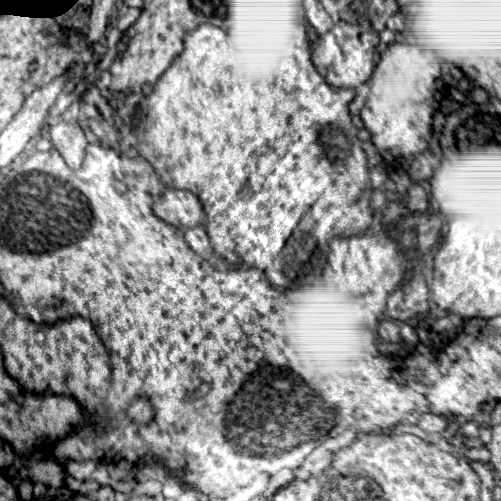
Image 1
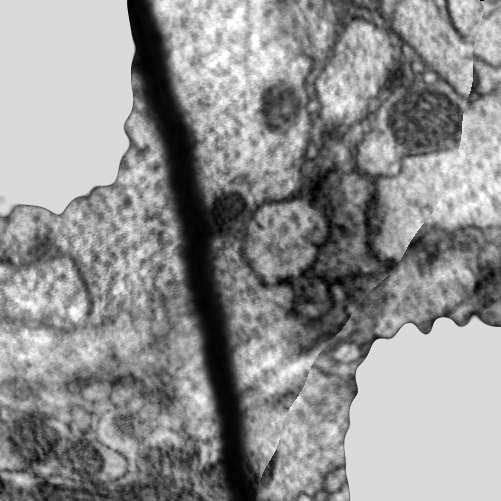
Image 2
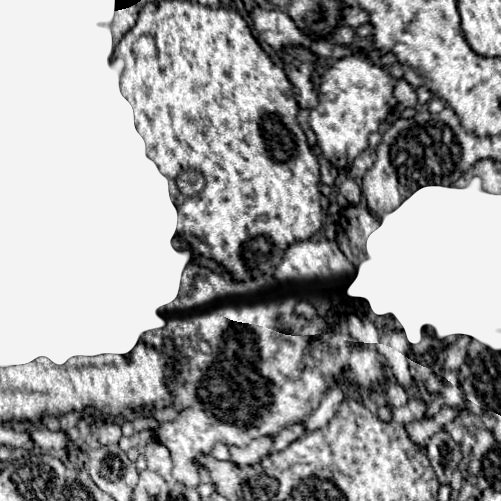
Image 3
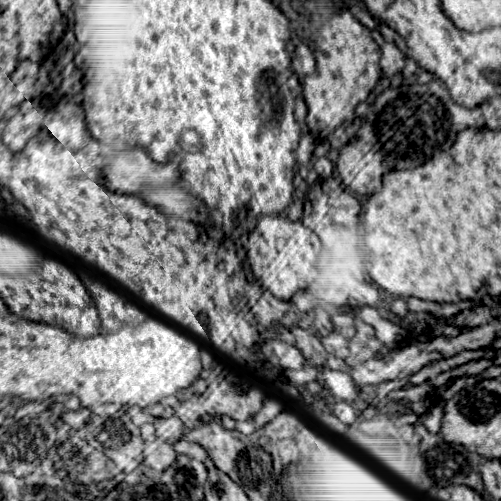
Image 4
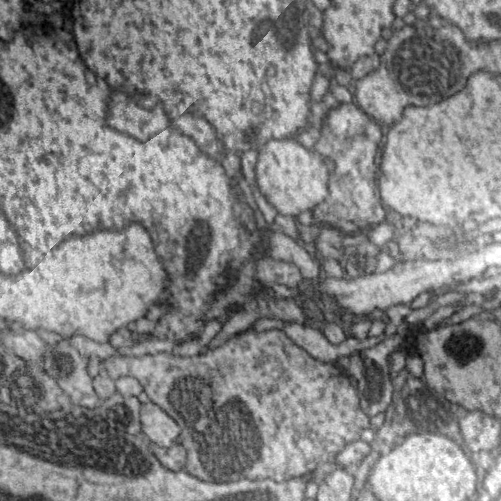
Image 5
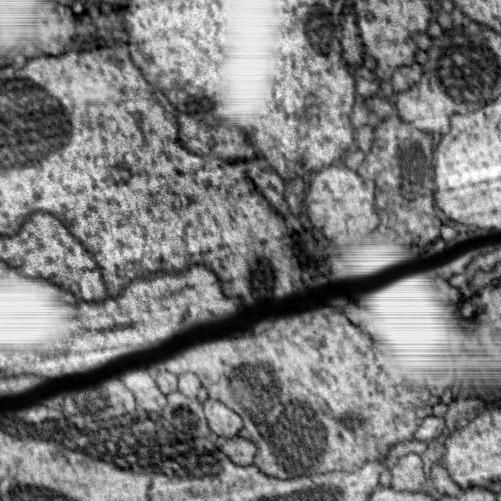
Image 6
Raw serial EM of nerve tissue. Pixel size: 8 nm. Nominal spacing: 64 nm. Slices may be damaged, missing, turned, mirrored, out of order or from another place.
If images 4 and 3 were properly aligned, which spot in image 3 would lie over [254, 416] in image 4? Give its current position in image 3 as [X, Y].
[256, 438]

